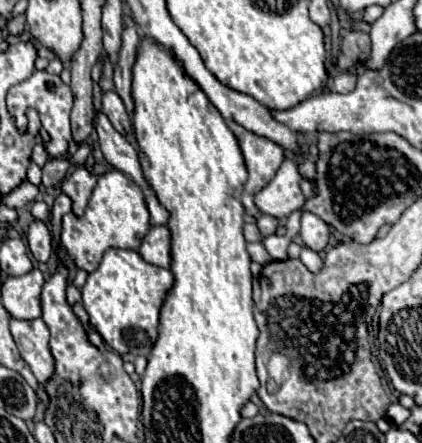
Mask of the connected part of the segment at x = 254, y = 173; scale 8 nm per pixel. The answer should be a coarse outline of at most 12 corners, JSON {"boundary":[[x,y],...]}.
{"boundary":[[228,121],[248,169],[242,205],[258,219],[254,195],[276,175],[284,149]]}

